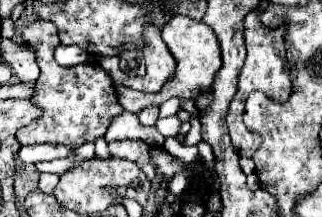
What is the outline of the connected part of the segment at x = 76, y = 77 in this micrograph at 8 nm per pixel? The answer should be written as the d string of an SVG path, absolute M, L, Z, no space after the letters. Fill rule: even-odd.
M34 20L22 30L24 44L28 44L36 54L36 64L40 68L40 78L34 84L36 94L30 98L32 104L38 104L42 116L34 124L20 128L16 132L20 144L66 144L68 148L78 148L86 142L94 142L106 134L114 116L120 116L124 108L118 102L114 82L100 68L98 62L86 62L72 68L62 68L54 60L54 50L60 46L54 24L46 20Z

